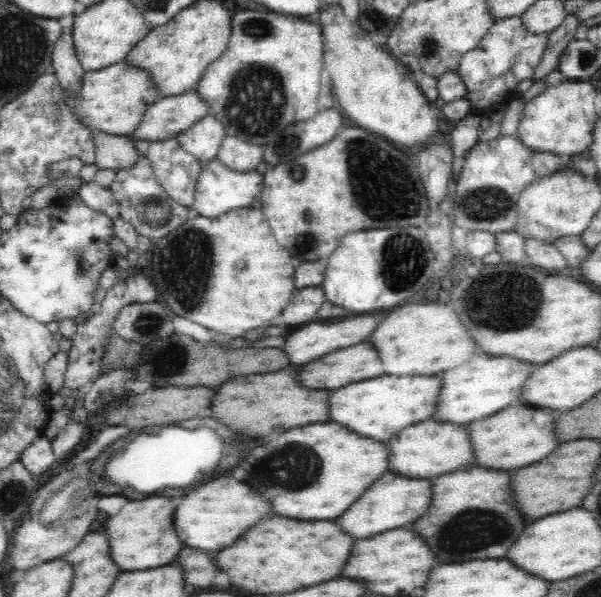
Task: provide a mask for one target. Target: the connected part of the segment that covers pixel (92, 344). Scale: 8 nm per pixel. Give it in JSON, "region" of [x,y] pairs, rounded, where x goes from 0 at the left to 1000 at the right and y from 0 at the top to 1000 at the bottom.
{"region":[[[231,451],[216,454],[215,462],[208,471],[193,472],[191,477],[178,487],[175,499],[160,513],[160,523],[145,531],[138,541],[126,548],[123,561],[116,566],[118,581],[113,591],[111,616],[106,623],[105,648],[113,652],[140,653],[146,643],[153,640],[171,618],[171,601],[176,595],[175,578],[178,568],[190,556],[188,541],[193,529],[203,516],[216,509],[228,508],[253,508],[263,504],[260,501],[260,484],[250,474],[250,467],[240,462]]]}

